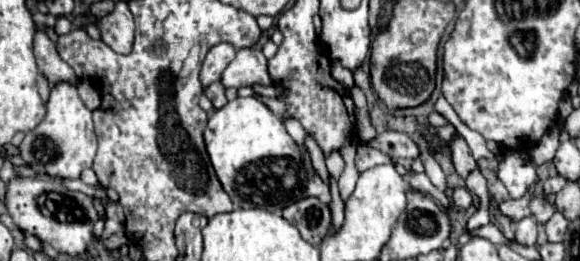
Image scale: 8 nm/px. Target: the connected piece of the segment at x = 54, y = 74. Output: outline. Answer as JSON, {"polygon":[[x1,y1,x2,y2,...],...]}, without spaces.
{"polygon":[[38,25,36,27,36,35,34,35,34,55,36,55,36,63,38,63,38,69,48,77,50,81,50,87,54,87,56,83,60,81,68,81,68,83,78,83,78,77,74,75,72,67,66,65,54,43,50,41,48,33,46,33,46,27,44,25]]}

